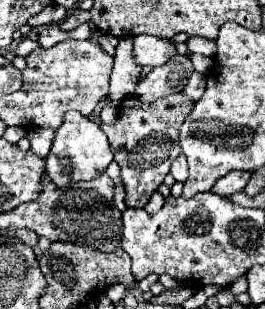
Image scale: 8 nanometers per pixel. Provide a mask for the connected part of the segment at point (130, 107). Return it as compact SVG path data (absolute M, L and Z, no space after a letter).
M128 97L120 103L116 123L100 123L100 129L106 133L112 145L114 161L120 165L120 175L126 191L124 201L128 207L144 207L150 195L164 183L164 177L170 171L170 163L182 153L178 131L192 107L194 101L190 99L160 99L148 105L136 97Z

